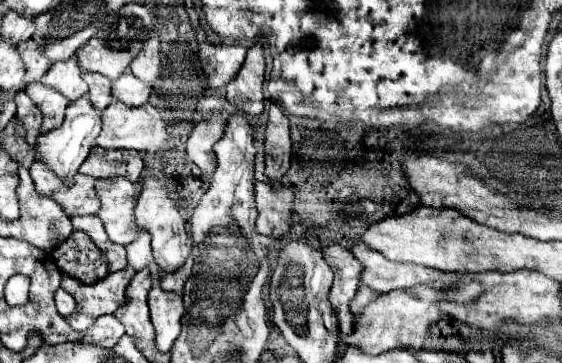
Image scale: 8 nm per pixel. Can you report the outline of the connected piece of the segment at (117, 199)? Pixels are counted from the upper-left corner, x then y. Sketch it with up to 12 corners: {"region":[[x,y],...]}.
{"region":[[98,180],[102,202],[96,216],[108,238],[130,244],[134,224],[134,184]]}

